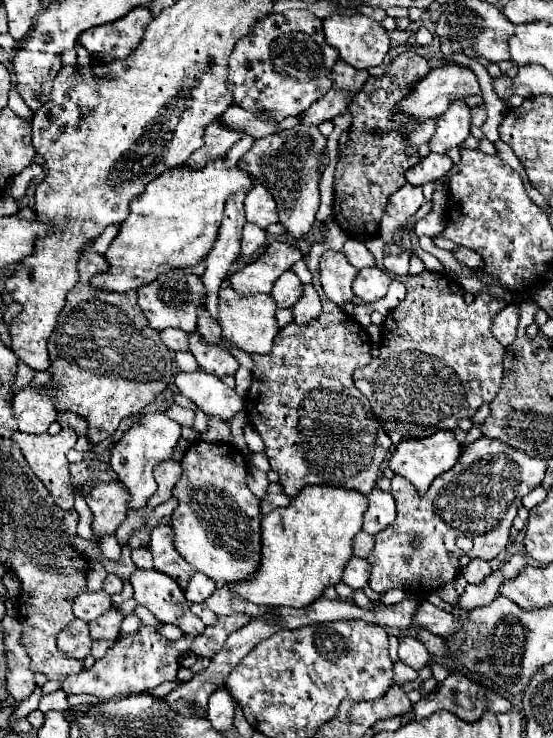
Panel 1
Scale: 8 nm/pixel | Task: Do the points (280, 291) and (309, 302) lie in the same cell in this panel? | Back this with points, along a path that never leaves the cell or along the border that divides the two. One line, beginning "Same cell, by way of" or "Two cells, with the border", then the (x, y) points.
Two cells, with the border (291, 308), (293, 305), (296, 305), (297, 299), (300, 299), (303, 283)

